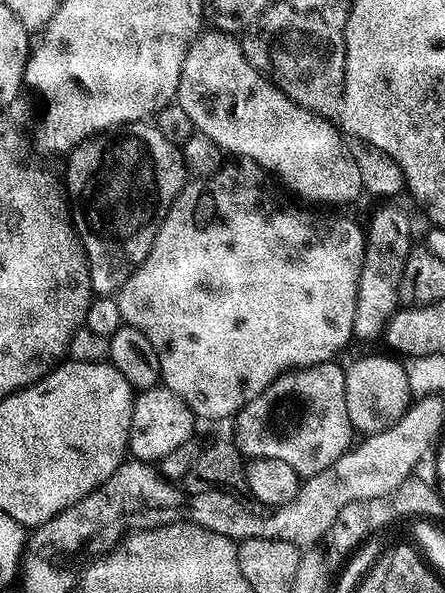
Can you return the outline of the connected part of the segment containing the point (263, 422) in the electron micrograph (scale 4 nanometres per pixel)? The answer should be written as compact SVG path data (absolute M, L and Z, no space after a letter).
M330 360L323 365L305 365L285 371L274 378L253 401L249 401L234 421L234 444L241 454L248 459L278 459L281 463L294 467L294 471L299 473L301 478L307 479L318 471L326 471L326 467L330 467L334 459L348 452L354 444L354 430L350 415L346 415L345 366L336 364L335 360Z

